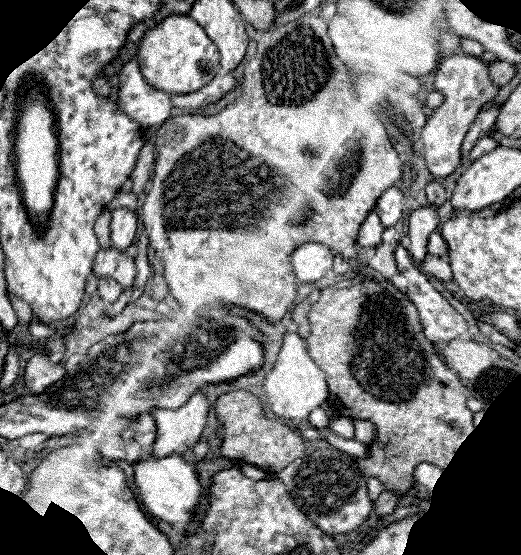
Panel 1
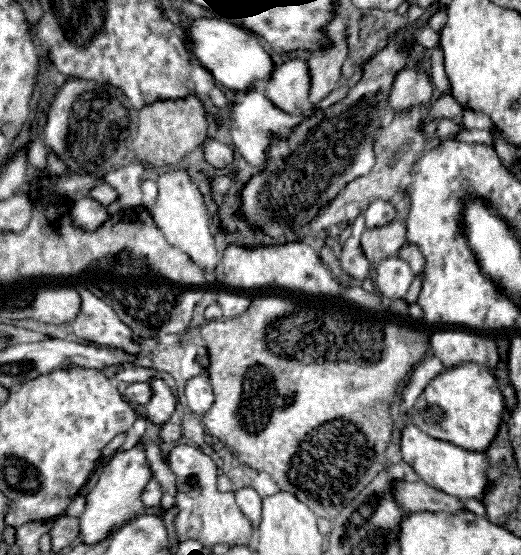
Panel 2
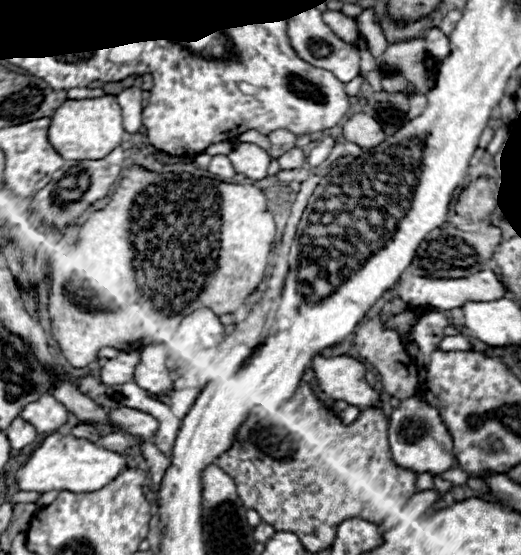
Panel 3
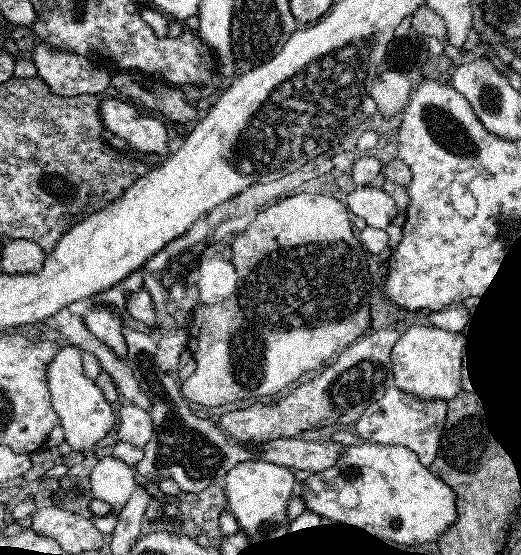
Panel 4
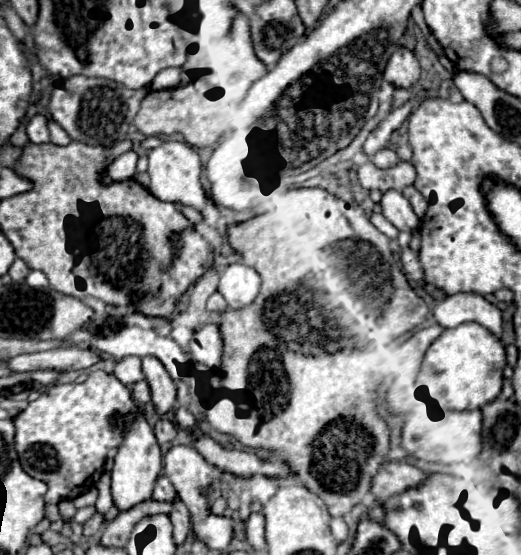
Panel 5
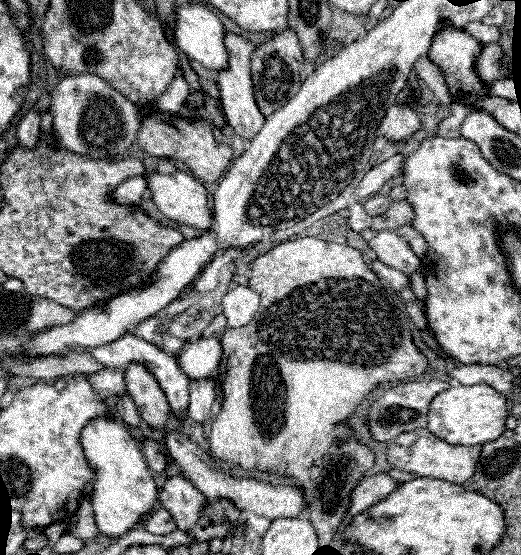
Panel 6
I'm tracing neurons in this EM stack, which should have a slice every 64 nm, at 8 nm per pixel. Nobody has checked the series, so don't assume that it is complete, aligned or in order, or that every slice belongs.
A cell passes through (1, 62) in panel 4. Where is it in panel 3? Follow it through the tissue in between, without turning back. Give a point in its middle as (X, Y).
(421, 500)

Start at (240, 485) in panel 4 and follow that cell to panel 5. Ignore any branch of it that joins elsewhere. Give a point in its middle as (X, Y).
(298, 534)

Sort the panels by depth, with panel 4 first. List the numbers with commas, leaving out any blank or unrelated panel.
4, 3, 6, 5, 1, 2

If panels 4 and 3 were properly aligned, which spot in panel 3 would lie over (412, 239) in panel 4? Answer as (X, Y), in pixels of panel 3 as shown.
(213, 134)

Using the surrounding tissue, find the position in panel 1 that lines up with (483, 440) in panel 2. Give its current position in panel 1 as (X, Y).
(180, 21)

